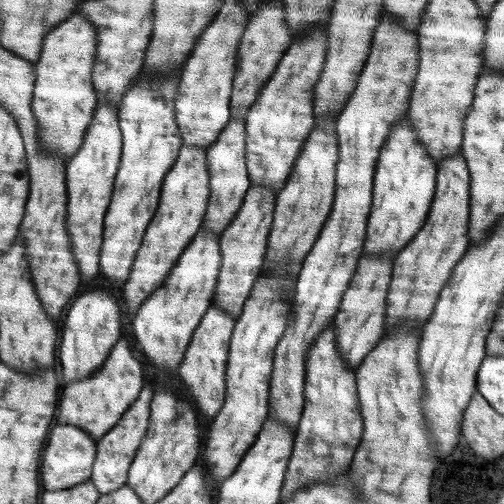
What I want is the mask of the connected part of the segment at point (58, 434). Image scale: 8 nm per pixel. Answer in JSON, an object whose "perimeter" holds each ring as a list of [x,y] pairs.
{"perimeter":[[[57,424],[56,428],[52,428],[52,440],[48,444],[48,452],[44,454],[42,468],[44,490],[66,489],[90,480],[95,456],[98,454],[98,444],[88,432],[76,425]]]}

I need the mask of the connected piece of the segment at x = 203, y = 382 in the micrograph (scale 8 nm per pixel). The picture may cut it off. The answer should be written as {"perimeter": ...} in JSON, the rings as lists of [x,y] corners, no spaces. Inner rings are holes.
{"perimeter":[[[215,303],[208,307],[207,314],[200,319],[198,327],[194,330],[178,368],[178,382],[188,391],[188,395],[196,401],[198,409],[204,411],[202,417],[206,417],[208,420],[214,419],[226,402],[227,360],[230,357],[231,335],[234,334],[235,324],[236,320],[228,311],[216,307]]]}

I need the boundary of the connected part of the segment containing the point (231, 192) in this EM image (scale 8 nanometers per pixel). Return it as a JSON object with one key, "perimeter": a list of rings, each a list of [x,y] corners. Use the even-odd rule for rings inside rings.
{"perimeter":[[[230,118],[227,127],[220,132],[218,140],[208,151],[212,184],[210,206],[204,220],[204,227],[213,234],[221,235],[221,232],[228,227],[232,219],[236,218],[240,207],[243,206],[248,184],[250,184],[244,154],[246,154],[244,118]]]}

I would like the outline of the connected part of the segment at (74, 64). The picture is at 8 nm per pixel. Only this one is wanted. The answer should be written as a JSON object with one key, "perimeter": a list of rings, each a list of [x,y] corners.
{"perimeter":[[[78,10],[44,39],[43,52],[36,66],[33,113],[40,122],[41,146],[48,153],[60,151],[65,163],[69,162],[83,145],[87,127],[98,103],[92,72],[95,68],[99,40],[96,25]]]}

